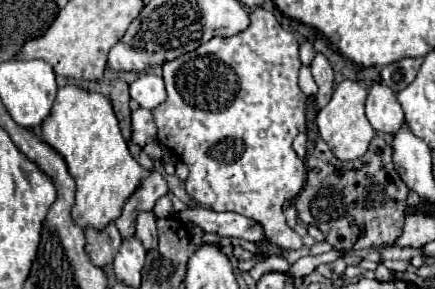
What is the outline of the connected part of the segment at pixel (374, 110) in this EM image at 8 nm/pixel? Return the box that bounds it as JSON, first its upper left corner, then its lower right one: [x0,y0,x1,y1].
[365,84,405,136]

